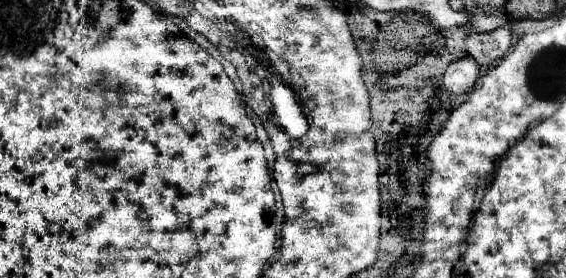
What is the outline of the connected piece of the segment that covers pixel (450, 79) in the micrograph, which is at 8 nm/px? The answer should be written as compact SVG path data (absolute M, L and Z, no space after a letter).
M471 56L455 60L445 70L443 86L451 94L465 94L465 92L469 92L473 88L475 80L479 76L479 70L481 70L481 66Z

